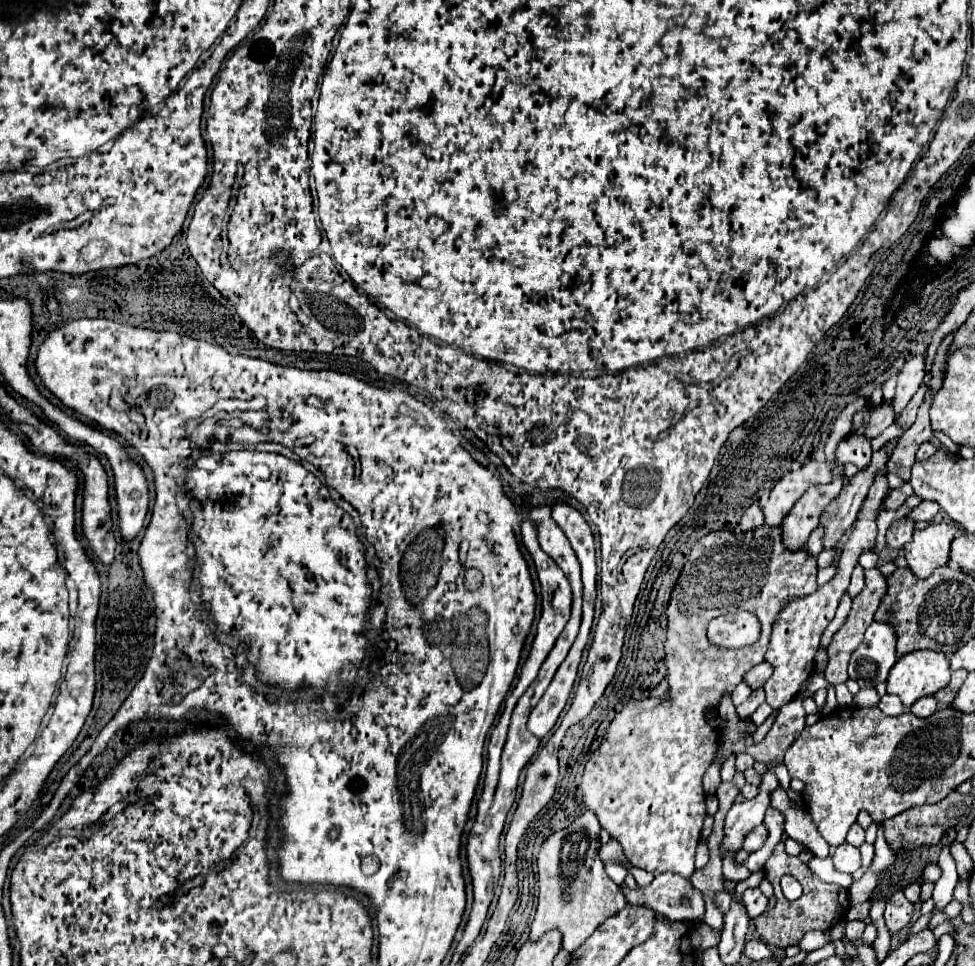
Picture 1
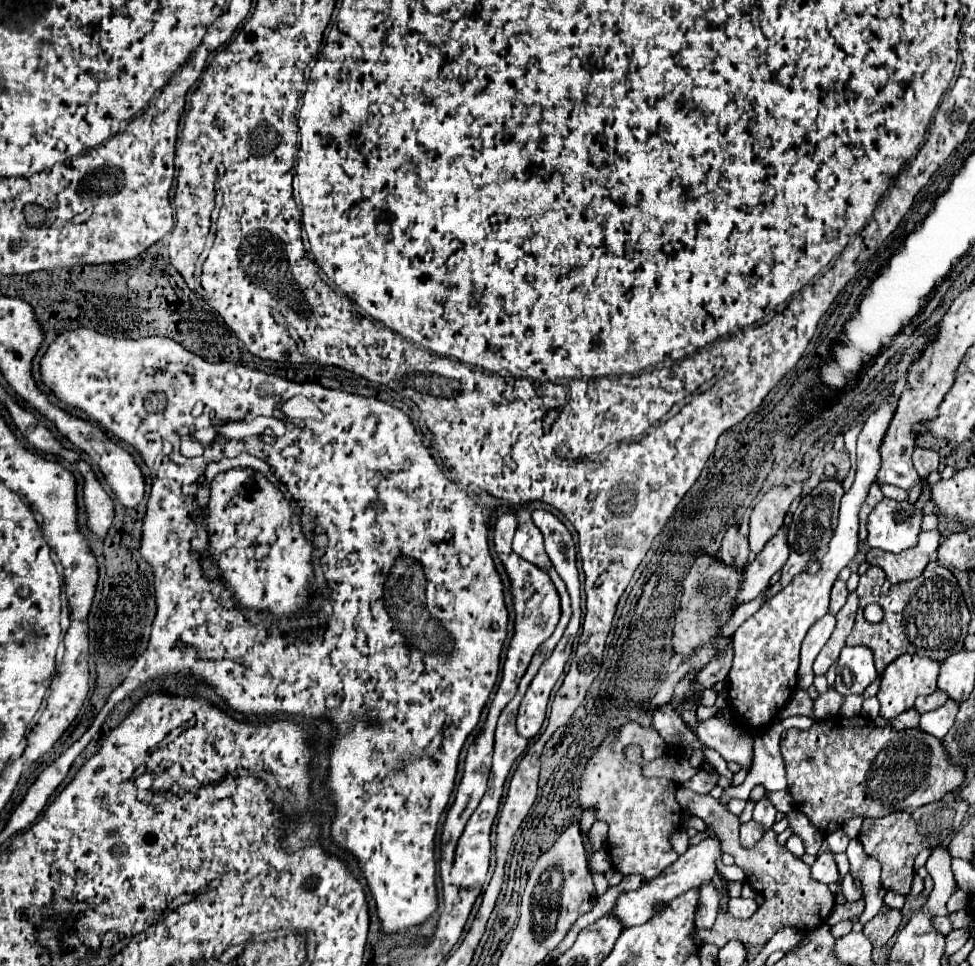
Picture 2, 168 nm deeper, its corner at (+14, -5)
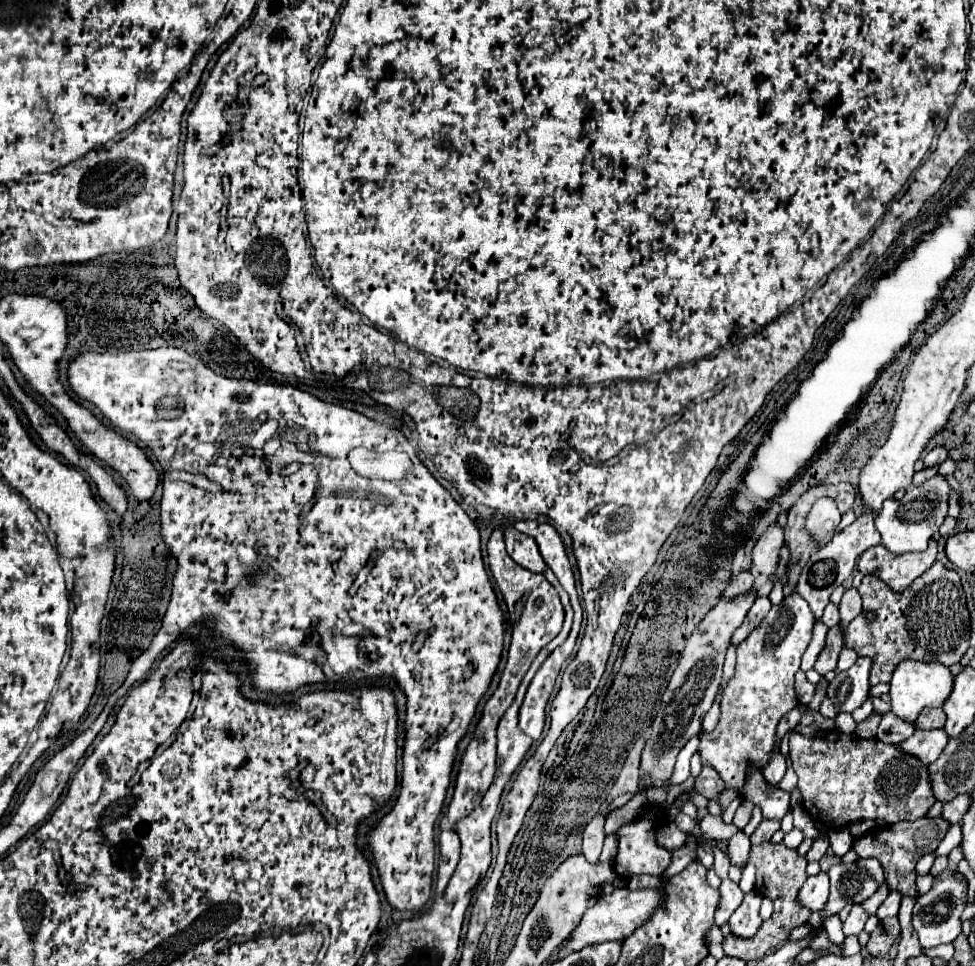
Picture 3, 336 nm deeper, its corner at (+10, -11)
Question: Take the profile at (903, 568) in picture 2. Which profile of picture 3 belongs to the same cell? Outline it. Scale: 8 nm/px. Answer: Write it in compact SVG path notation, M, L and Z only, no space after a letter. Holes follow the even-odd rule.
M930 539L928 549L922 553L904 553L894 557L886 553L882 545L870 547L862 553L858 561L858 569L864 575L876 575L882 579L892 591L904 591L916 577L926 573L936 561L936 541Z

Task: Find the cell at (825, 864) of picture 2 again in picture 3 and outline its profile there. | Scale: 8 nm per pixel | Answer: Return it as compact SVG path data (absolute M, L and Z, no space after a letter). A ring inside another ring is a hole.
M820 871L814 877L808 877L804 887L800 889L800 899L802 905L806 905L812 911L818 911L824 907L830 895L830 877L826 871Z

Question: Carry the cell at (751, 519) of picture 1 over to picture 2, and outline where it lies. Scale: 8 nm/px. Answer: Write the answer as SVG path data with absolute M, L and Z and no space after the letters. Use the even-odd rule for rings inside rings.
M730 527L722 547L720 547L720 561L736 567L736 569L744 569L750 563L750 549L748 549L748 539L740 533L738 527Z

